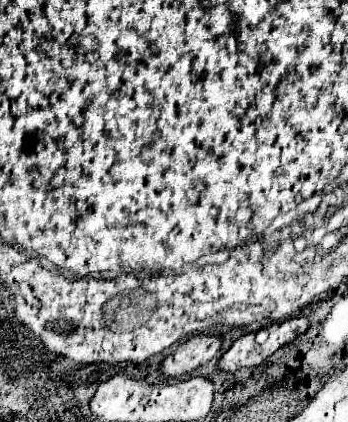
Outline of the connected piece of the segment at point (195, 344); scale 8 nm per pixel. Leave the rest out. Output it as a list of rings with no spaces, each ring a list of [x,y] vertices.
[[[198,335],[190,341],[178,345],[178,349],[168,355],[158,373],[166,379],[176,379],[182,375],[190,375],[200,365],[208,363],[222,347],[222,339],[218,335]]]

